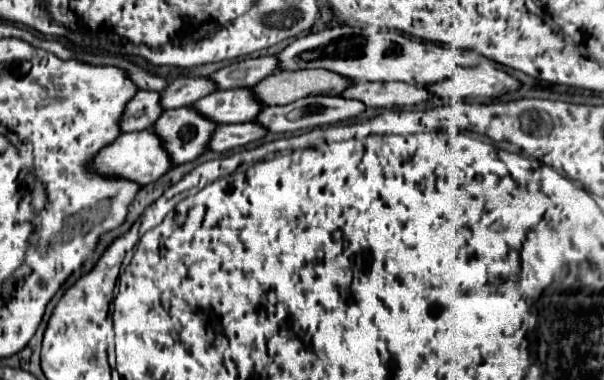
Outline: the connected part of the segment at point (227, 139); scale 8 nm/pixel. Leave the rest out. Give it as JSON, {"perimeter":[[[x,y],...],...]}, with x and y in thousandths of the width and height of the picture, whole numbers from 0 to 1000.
{"perimeter":[[[409,321],[409,326],[373,326],[373,332],[359,332],[356,347],[349,353],[346,384],[343,395],[353,400],[376,400],[396,384],[406,384],[412,374],[422,374],[429,363],[435,363],[442,353],[442,342],[422,321]]]}

